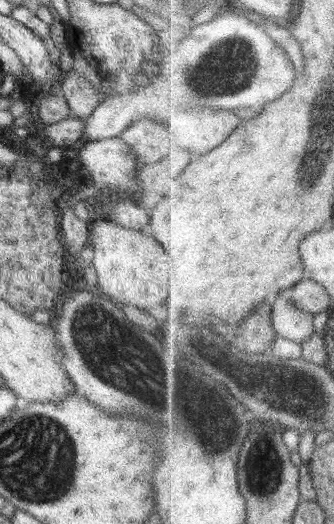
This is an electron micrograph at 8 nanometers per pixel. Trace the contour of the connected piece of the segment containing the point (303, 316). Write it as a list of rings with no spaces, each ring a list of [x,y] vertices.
[[[285,292],[274,301],[274,326],[280,337],[303,343],[315,333],[315,314],[301,309]]]

